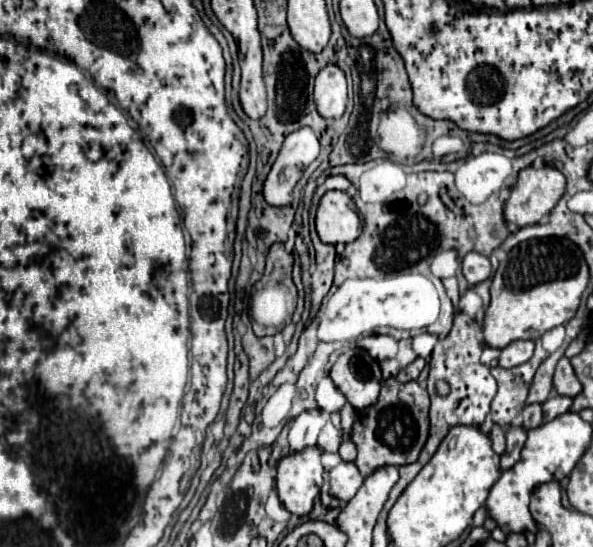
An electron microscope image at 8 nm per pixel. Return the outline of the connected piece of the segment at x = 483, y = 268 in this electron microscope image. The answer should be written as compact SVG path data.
M472 251L462 259L462 271L464 271L464 277L470 283L470 287L474 287L490 277L490 261L488 261L488 257Z

